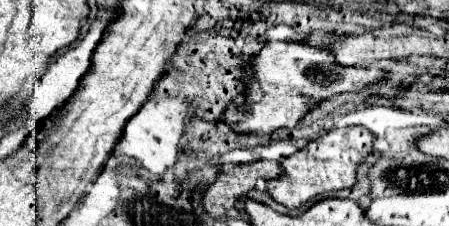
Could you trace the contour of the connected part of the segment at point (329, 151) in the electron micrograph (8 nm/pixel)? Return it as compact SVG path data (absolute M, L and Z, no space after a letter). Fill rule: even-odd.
M342 127L322 133L318 139L310 141L304 149L284 157L280 161L282 175L278 179L266 181L266 191L276 203L296 209L304 205L310 197L352 187L356 183L356 165L372 151L372 133L366 127Z

